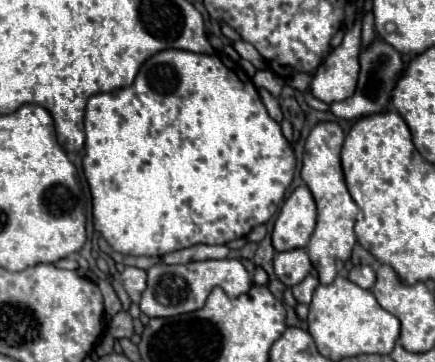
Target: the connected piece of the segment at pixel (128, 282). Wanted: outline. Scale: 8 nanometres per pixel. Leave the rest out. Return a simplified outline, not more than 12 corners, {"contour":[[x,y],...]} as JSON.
{"contour":[[126,268],[122,284],[132,302],[146,290],[146,272]]}

